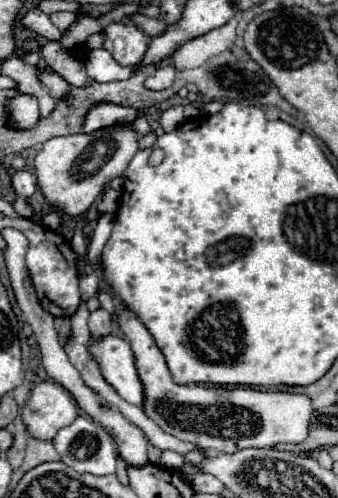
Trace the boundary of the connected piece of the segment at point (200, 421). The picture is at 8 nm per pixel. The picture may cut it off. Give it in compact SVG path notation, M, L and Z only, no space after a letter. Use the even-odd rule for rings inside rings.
M118 302L114 320L118 322L124 338L130 342L136 358L136 372L144 386L142 410L164 432L184 442L192 442L204 450L218 452L272 448L280 442L298 444L308 436L308 424L312 416L312 404L308 396L288 392L256 392L250 388L212 388L200 384L180 386L172 380L164 354L140 318L122 302Z

